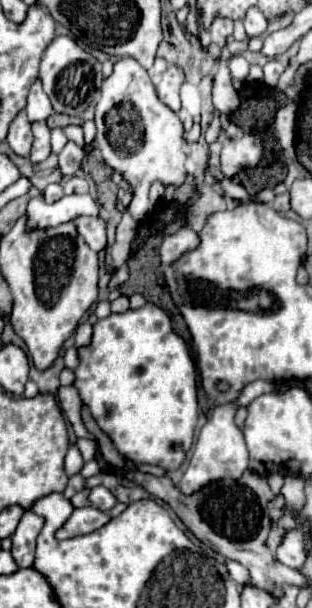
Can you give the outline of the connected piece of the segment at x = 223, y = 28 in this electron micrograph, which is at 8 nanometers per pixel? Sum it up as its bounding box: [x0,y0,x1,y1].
[210,16,232,48]

